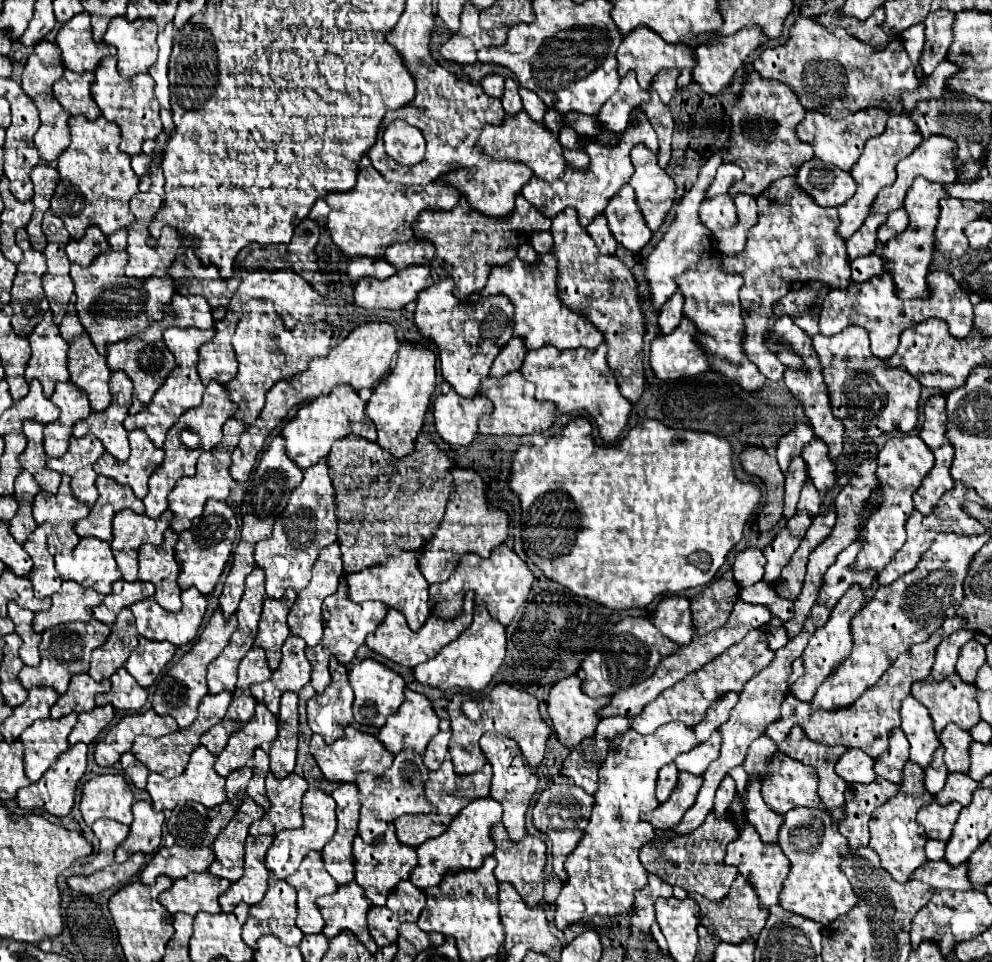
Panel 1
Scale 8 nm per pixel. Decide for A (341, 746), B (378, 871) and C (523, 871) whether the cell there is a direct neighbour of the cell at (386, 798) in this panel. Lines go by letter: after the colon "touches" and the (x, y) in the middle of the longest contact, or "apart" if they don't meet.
A: touches (372, 775)
B: touches (375, 840)
C: apart

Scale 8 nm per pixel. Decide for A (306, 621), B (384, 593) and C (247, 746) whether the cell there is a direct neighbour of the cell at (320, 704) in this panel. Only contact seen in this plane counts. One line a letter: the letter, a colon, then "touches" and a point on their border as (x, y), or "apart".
A: apart
B: apart
C: apart

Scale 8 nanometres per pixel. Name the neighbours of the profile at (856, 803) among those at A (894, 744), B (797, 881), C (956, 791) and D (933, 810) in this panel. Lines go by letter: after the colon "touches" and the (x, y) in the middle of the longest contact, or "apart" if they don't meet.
A: touches (888, 780)
B: touches (844, 836)
C: apart
D: apart

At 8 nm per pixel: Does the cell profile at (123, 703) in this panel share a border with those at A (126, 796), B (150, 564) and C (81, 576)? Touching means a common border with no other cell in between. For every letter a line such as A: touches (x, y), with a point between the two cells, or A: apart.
A: apart
B: apart
C: apart

